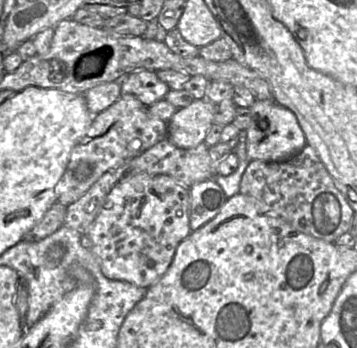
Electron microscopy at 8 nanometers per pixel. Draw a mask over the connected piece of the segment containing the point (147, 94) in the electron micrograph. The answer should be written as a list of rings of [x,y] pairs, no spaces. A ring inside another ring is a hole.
[[[138,71],[121,80],[121,95],[132,94],[144,105],[150,106],[165,99],[170,88],[161,81],[156,71]]]

